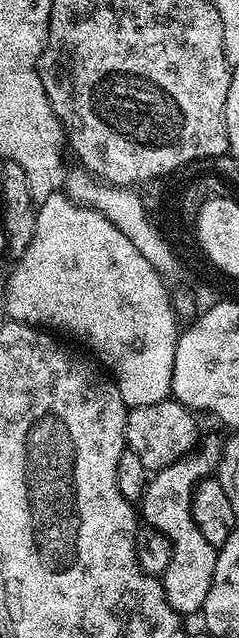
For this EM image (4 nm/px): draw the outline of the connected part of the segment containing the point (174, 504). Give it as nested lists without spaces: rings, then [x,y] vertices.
[[[204,434],[197,449],[186,455],[181,462],[154,472],[148,478],[147,488],[141,496],[142,522],[163,532],[171,542],[171,560],[163,570],[161,582],[169,605],[173,605],[173,609],[184,617],[198,616],[203,610],[205,597],[209,597],[209,585],[213,581],[217,549],[209,545],[209,541],[205,541],[201,529],[197,529],[193,521],[190,502],[185,501],[185,491],[183,495],[183,466],[218,468],[219,454],[222,451],[223,439],[220,436]]]

